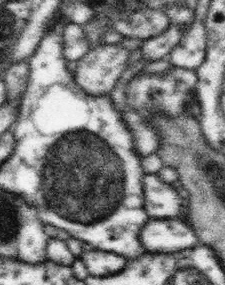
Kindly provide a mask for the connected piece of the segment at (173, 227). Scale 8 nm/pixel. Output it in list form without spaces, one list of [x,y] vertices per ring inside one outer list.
[[[152,219],[140,231],[140,243],[146,251],[156,253],[174,253],[198,245],[194,231],[178,219]]]

